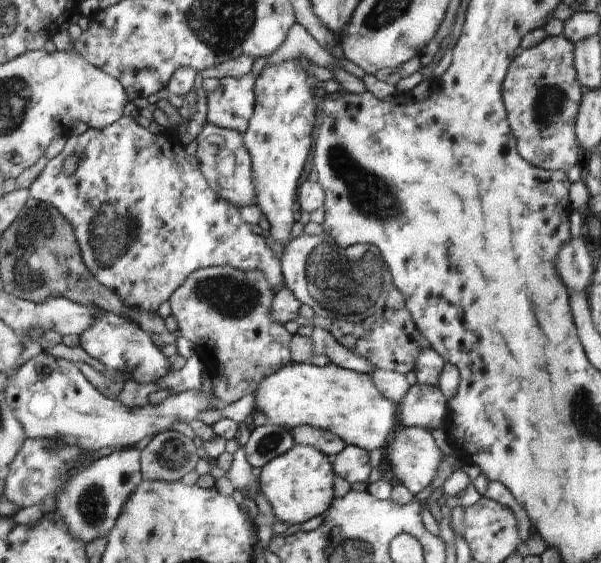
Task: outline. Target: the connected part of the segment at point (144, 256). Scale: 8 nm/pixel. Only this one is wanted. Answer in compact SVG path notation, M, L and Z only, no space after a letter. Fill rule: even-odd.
M131 116L121 117L121 119L114 121L113 124L108 125L106 128L88 128L83 134L71 135L71 137L68 137L63 150L56 157L47 162L43 171L30 187L27 188L30 198L52 205L70 222L75 232L77 243L81 248L83 261L89 267L90 272L94 274L97 280L106 286L107 289L116 290L118 296L122 298L127 305L130 305L135 312L156 313L161 303L169 300L175 289L177 289L191 273L209 266L230 265L235 269L241 269L241 271L257 271L257 269L259 269L259 271L263 271L263 275L265 275L265 279L267 279L267 283L269 283L271 289L284 282L280 264L281 255L267 247L263 235L260 235L260 231L257 228L241 219L241 215L239 215L240 207L227 203L225 199L221 199L219 194L215 193L215 191L207 185L207 181L205 181L205 177L203 177L201 169L199 169L197 157L187 156L185 148L186 147L183 147L180 143L176 131L166 130L160 134L151 133L147 128L139 125ZM73 155L79 157L77 169L72 175L65 175L65 173L63 173L63 163L65 163L67 157L73 157Z

